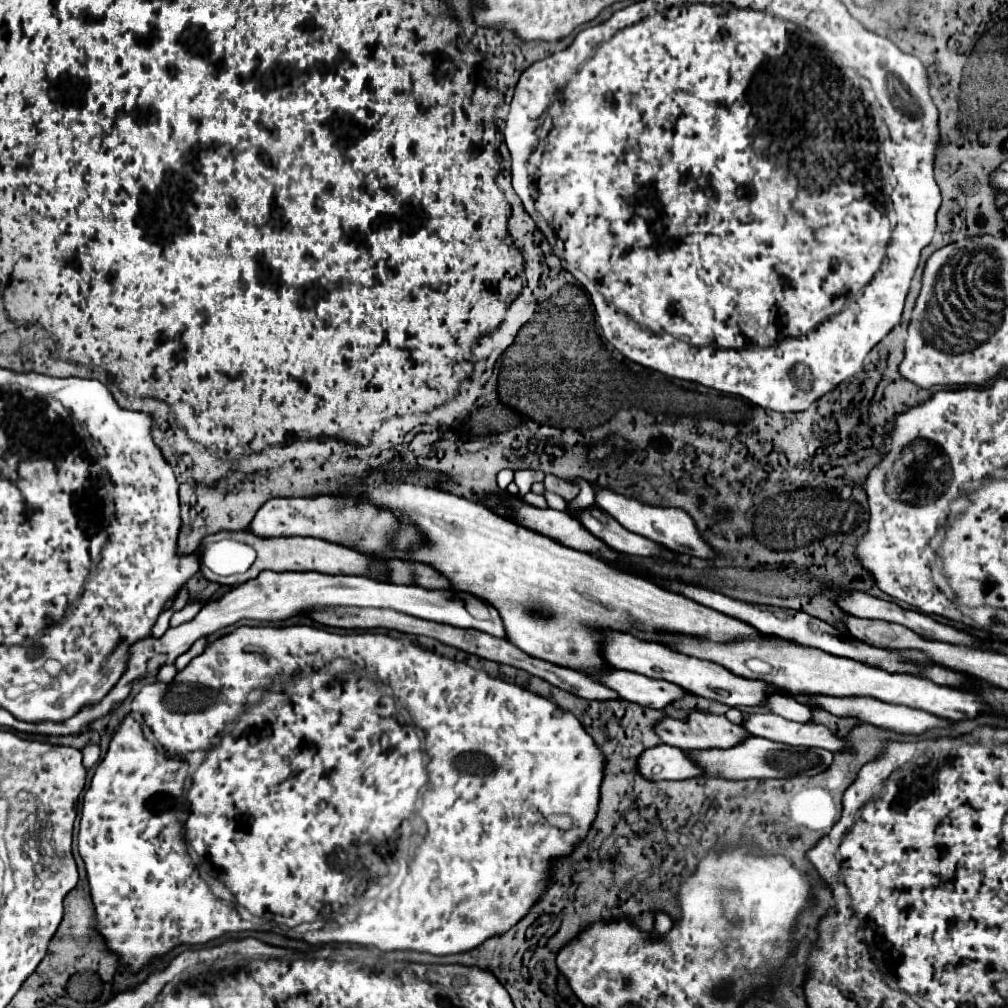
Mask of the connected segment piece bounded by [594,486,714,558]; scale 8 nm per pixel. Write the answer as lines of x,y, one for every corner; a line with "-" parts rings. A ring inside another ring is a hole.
594,486
594,492
596,492
596,504
602,510
606,510
612,518
616,518
626,530
646,536
658,544
664,544
668,550
674,550
674,552
694,554
694,558
714,558
714,550
710,550
710,546
706,546
706,540
698,534
694,520
684,510
646,506
632,498
624,498
620,494
614,494
612,490
604,490
604,488
596,488
596,486

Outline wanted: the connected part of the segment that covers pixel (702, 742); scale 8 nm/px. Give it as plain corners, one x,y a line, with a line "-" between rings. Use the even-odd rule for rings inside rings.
692,712
686,722
664,718
658,724
656,734
664,744
684,750
708,750
708,748
732,748
750,738
742,726
732,724
726,716

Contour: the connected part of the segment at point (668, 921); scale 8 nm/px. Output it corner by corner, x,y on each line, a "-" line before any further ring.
658,912
656,914
656,926
654,926
654,930
658,932
658,934
666,934
670,928
672,928
672,918
668,916
668,914
664,914
664,912

